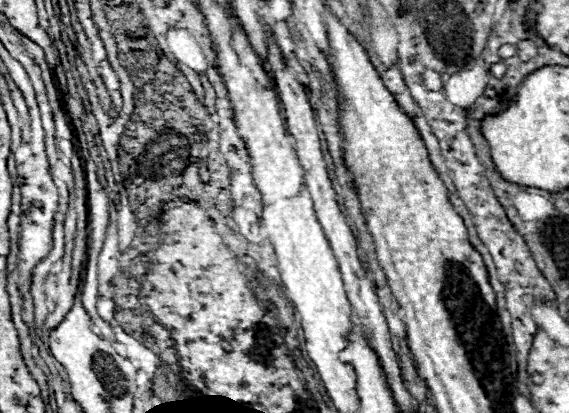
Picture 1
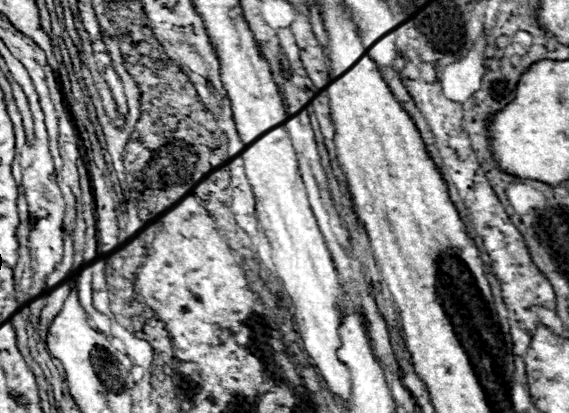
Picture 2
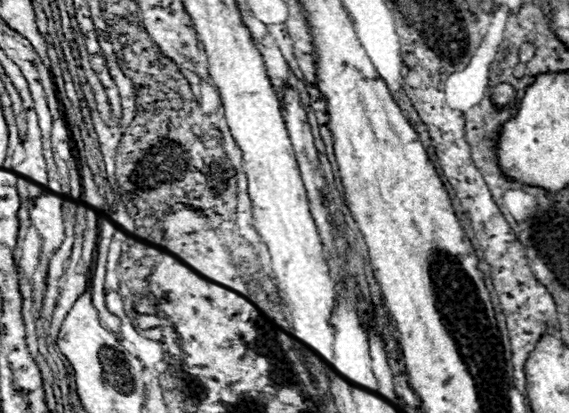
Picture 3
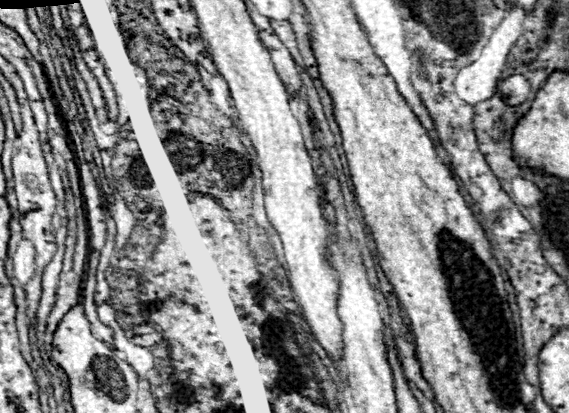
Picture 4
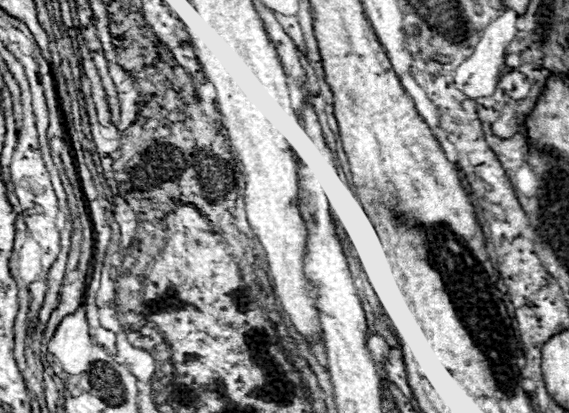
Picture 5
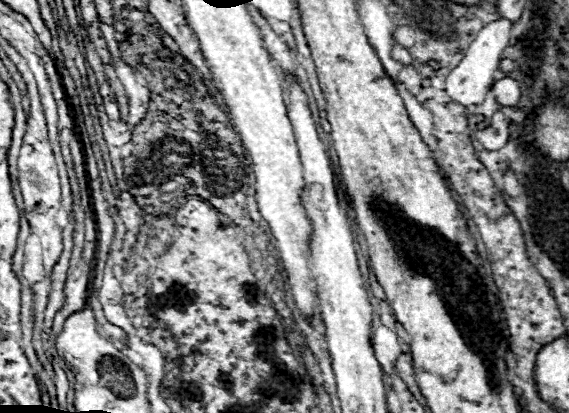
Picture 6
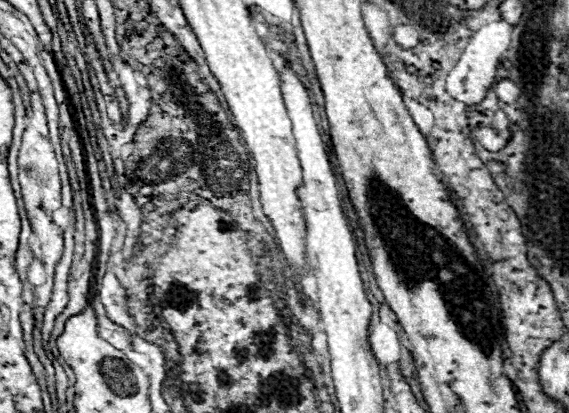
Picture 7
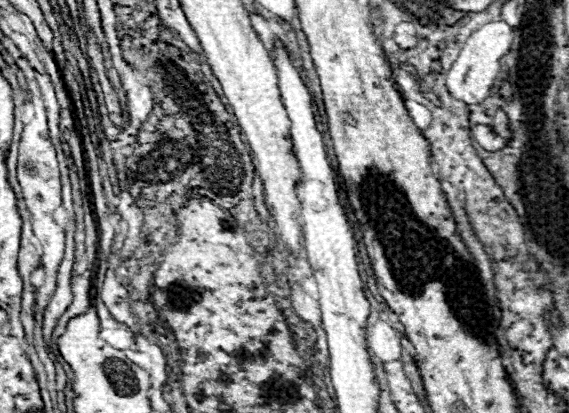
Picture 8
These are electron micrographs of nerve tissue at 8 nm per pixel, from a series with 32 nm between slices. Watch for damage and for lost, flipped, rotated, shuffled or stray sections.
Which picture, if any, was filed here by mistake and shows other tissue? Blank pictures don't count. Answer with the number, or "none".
none

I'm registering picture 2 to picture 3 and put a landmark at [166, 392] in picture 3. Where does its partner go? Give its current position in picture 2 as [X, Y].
[159, 389]

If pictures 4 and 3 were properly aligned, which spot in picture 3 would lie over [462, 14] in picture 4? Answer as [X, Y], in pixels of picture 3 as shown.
[450, 19]

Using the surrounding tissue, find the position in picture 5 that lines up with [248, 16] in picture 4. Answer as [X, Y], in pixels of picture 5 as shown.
[253, 12]

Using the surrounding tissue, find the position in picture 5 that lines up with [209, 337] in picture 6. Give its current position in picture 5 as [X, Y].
[202, 342]

